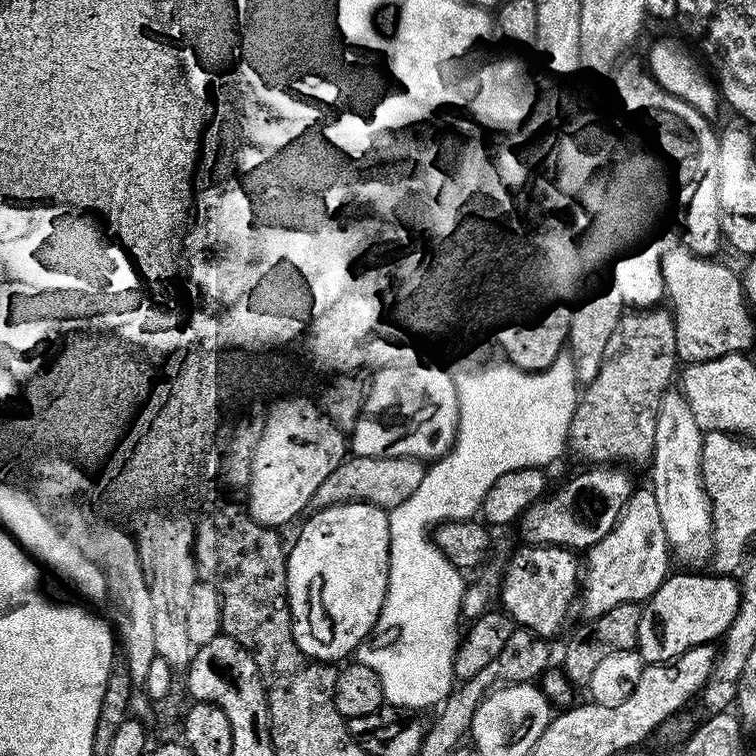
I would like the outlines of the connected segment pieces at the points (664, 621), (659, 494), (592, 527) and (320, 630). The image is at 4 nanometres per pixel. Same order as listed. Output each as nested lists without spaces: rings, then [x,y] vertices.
[[[692,572],[669,575],[658,586],[656,593],[640,609],[638,642],[635,651],[640,652],[644,664],[665,664],[694,646],[719,641],[740,609],[740,586],[728,574],[695,576]]]
[[[669,390],[664,393],[658,406],[658,427],[654,429],[654,450],[650,461],[652,481],[650,487],[658,502],[658,514],[662,514],[662,526],[671,551],[684,560],[694,564],[698,560],[707,561],[712,555],[712,503],[708,501],[708,492],[702,478],[702,442],[704,433],[698,422],[694,422],[694,413],[690,402],[686,402],[683,391]]]
[[[592,466],[584,471],[588,472],[578,473],[565,488],[560,489],[556,493],[553,491],[547,498],[537,500],[535,504],[531,504],[525,510],[518,521],[520,536],[524,539],[521,541],[525,545],[547,544],[550,548],[587,550],[594,547],[598,542],[602,542],[602,538],[606,538],[606,534],[610,534],[610,530],[614,530],[614,526],[628,504],[628,499],[632,497],[634,483],[632,484],[631,478],[624,473],[627,471],[620,466]]]
[[[346,502],[345,504],[335,504],[334,506],[330,506],[329,508],[319,508],[316,511],[311,513],[313,516],[309,518],[308,521],[305,522],[304,525],[300,528],[300,533],[296,536],[296,541],[293,544],[290,544],[290,547],[286,552],[286,559],[288,562],[288,609],[290,610],[290,614],[292,615],[292,633],[294,634],[294,642],[298,642],[298,650],[302,650],[302,654],[306,654],[312,660],[323,660],[325,662],[337,662],[336,660],[343,661],[345,658],[343,656],[348,656],[357,651],[359,649],[362,641],[367,640],[369,636],[372,634],[372,627],[376,625],[378,622],[378,614],[382,610],[382,606],[384,605],[384,599],[386,598],[386,594],[388,593],[388,559],[390,558],[390,522],[388,521],[388,512],[383,508],[379,508],[378,506],[374,506],[373,504],[367,504],[366,502]]]

